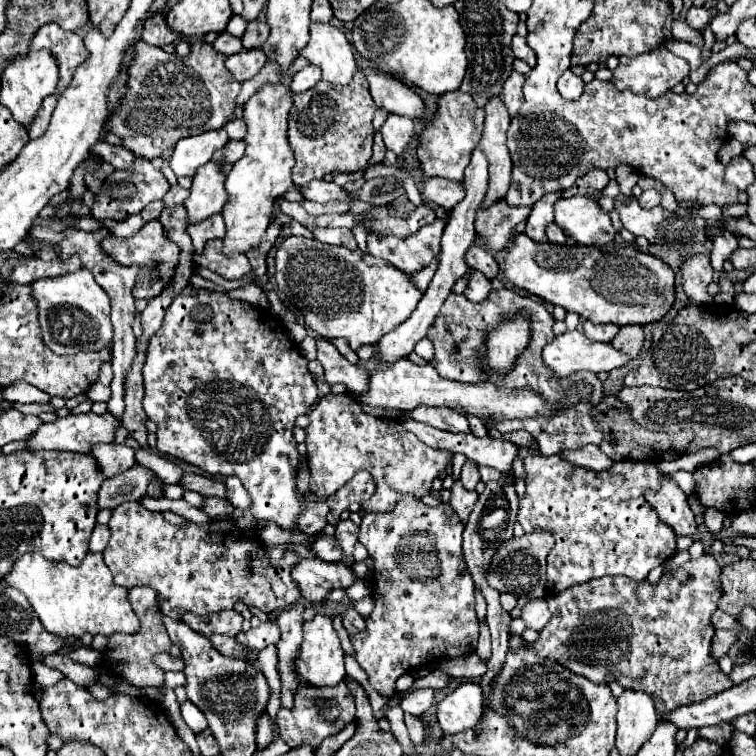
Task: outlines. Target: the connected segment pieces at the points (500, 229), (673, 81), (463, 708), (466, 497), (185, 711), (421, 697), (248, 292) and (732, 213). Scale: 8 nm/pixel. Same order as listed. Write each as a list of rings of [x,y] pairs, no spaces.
[[[498,201],[498,203],[494,203],[490,209],[478,209],[476,231],[478,231],[480,237],[488,243],[488,247],[492,247],[492,249],[504,249],[504,247],[506,247],[506,241],[510,239],[512,229],[514,229],[520,221],[526,221],[528,215],[530,215],[530,207],[510,207],[510,205],[506,205],[506,201]]]
[[[660,47],[632,59],[620,57],[618,67],[612,71],[612,85],[618,91],[630,89],[634,93],[658,97],[678,85],[688,73],[690,67],[684,59],[670,53],[666,47]]]
[[[462,683],[456,691],[438,703],[438,725],[444,733],[454,735],[474,729],[484,713],[482,689],[476,683]]]
[[[454,481],[450,493],[452,493],[452,495],[450,495],[450,505],[452,505],[454,511],[462,517],[462,521],[466,521],[466,517],[470,515],[474,503],[478,501],[478,493],[464,489],[460,481]]]
[[[188,699],[180,705],[180,709],[182,709],[182,717],[184,717],[186,725],[188,725],[196,735],[206,729],[206,717],[204,717],[202,711],[196,709]]]
[[[420,689],[420,691],[414,691],[408,697],[404,697],[400,707],[402,707],[404,713],[420,717],[424,711],[430,709],[432,699],[434,699],[434,691],[432,689]]]
[[[254,284],[246,285],[235,290],[230,290],[227,292],[227,295],[232,299],[243,300],[257,307],[270,307],[266,294],[259,286]]]
[[[735,203],[722,208],[723,217],[735,217],[740,218],[746,215],[747,203]]]

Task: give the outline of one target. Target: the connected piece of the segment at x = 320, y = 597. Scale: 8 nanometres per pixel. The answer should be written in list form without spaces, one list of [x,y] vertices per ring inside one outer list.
[[[300,559],[298,565],[294,565],[294,579],[300,585],[302,597],[312,605],[322,605],[332,589],[348,589],[358,581],[352,567],[346,563],[328,563],[320,559]]]

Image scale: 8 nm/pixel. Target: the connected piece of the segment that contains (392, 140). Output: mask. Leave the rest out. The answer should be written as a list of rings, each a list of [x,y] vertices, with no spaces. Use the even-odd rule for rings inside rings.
[[[388,115],[380,133],[386,143],[386,149],[394,151],[396,155],[402,155],[408,149],[408,143],[414,135],[414,121],[402,115]]]

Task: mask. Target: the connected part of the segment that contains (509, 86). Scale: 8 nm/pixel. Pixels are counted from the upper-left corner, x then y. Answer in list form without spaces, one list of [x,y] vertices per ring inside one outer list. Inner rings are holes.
[[[514,71],[514,73],[506,79],[506,83],[504,83],[502,101],[504,101],[510,117],[516,117],[516,115],[518,115],[518,109],[522,107],[522,101],[524,101],[524,97],[522,97],[522,85],[524,85],[524,81],[526,81],[526,77]]]

